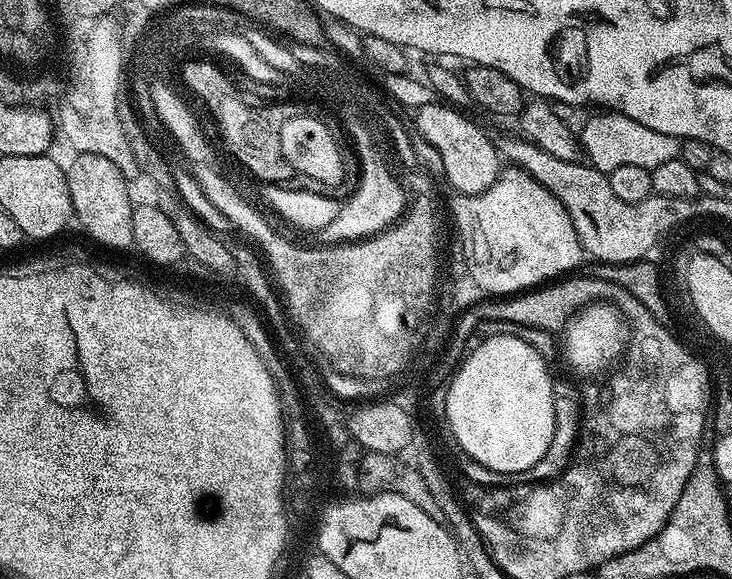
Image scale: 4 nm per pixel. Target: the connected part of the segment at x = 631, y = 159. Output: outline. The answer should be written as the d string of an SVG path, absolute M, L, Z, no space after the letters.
M600 110L589 115L586 126L578 133L580 146L587 163L602 173L609 173L623 165L642 166L649 170L662 166L662 162L670 162L680 155L680 140L670 134L658 134L658 130L650 130L650 126L642 126L642 122L634 122L634 118L626 118L626 114L611 110Z

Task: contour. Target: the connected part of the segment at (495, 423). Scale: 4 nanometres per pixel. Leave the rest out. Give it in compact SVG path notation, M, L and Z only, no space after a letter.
M501 334L479 341L472 353L463 357L448 385L444 420L447 431L452 433L469 460L478 462L495 472L525 472L546 454L554 434L554 406L552 380L548 377L545 357L535 344L522 342L522 338Z

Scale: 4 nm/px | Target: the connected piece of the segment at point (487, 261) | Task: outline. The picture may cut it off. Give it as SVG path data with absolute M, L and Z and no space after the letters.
M515 166L505 167L486 191L476 196L460 194L455 198L457 200L452 204L450 216L459 218L459 227L464 228L468 252L472 252L472 272L476 272L476 280L480 280L484 288L492 288L498 298L535 289L553 278L563 277L579 269L576 267L580 264L582 249L578 234L570 222L570 214L566 214L562 202L558 202L558 198L554 198L554 194L550 194L546 186L539 184L522 169Z

